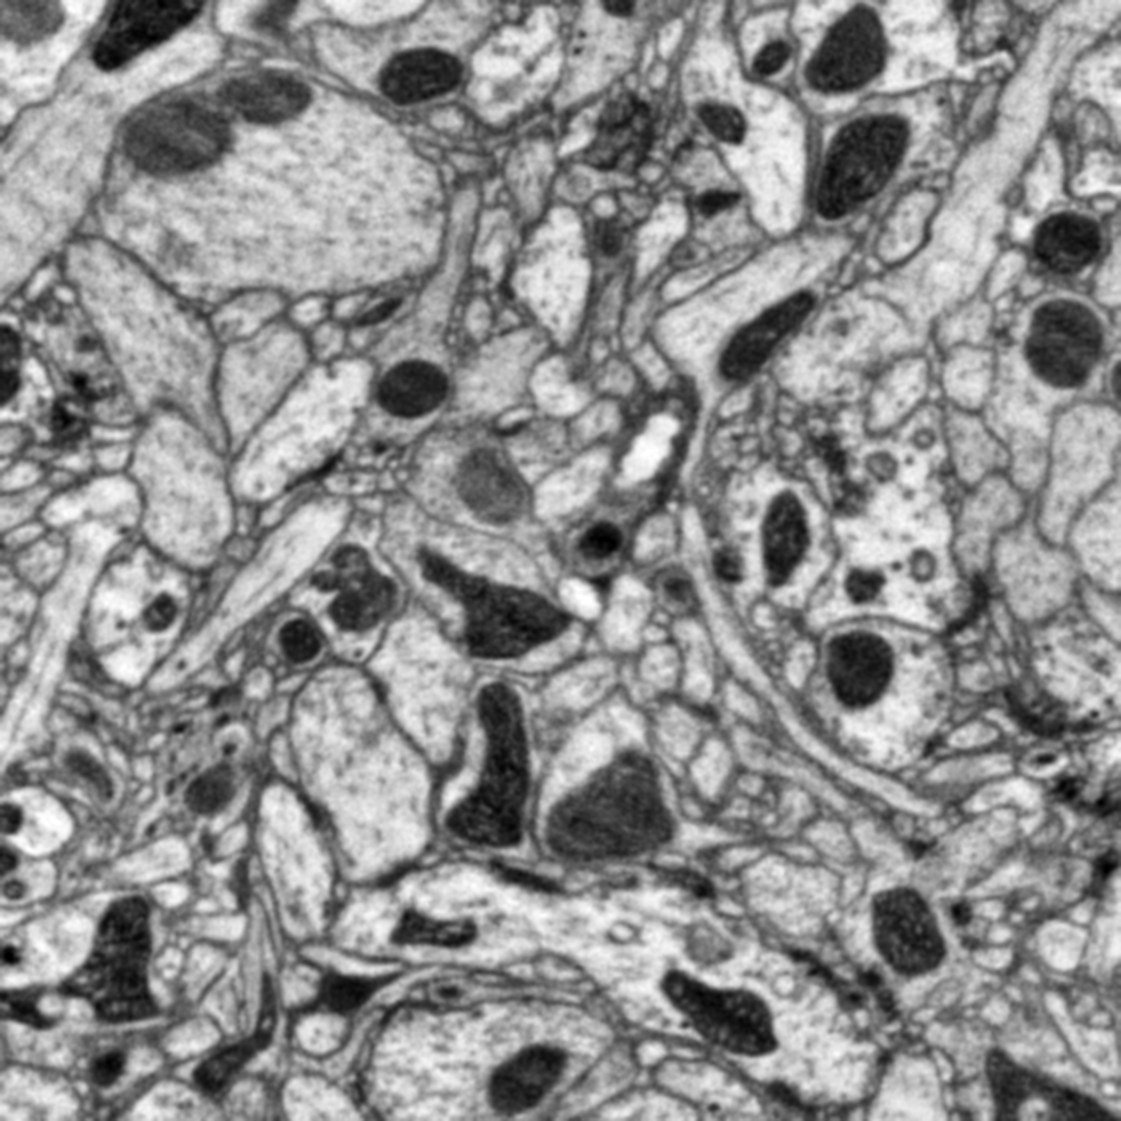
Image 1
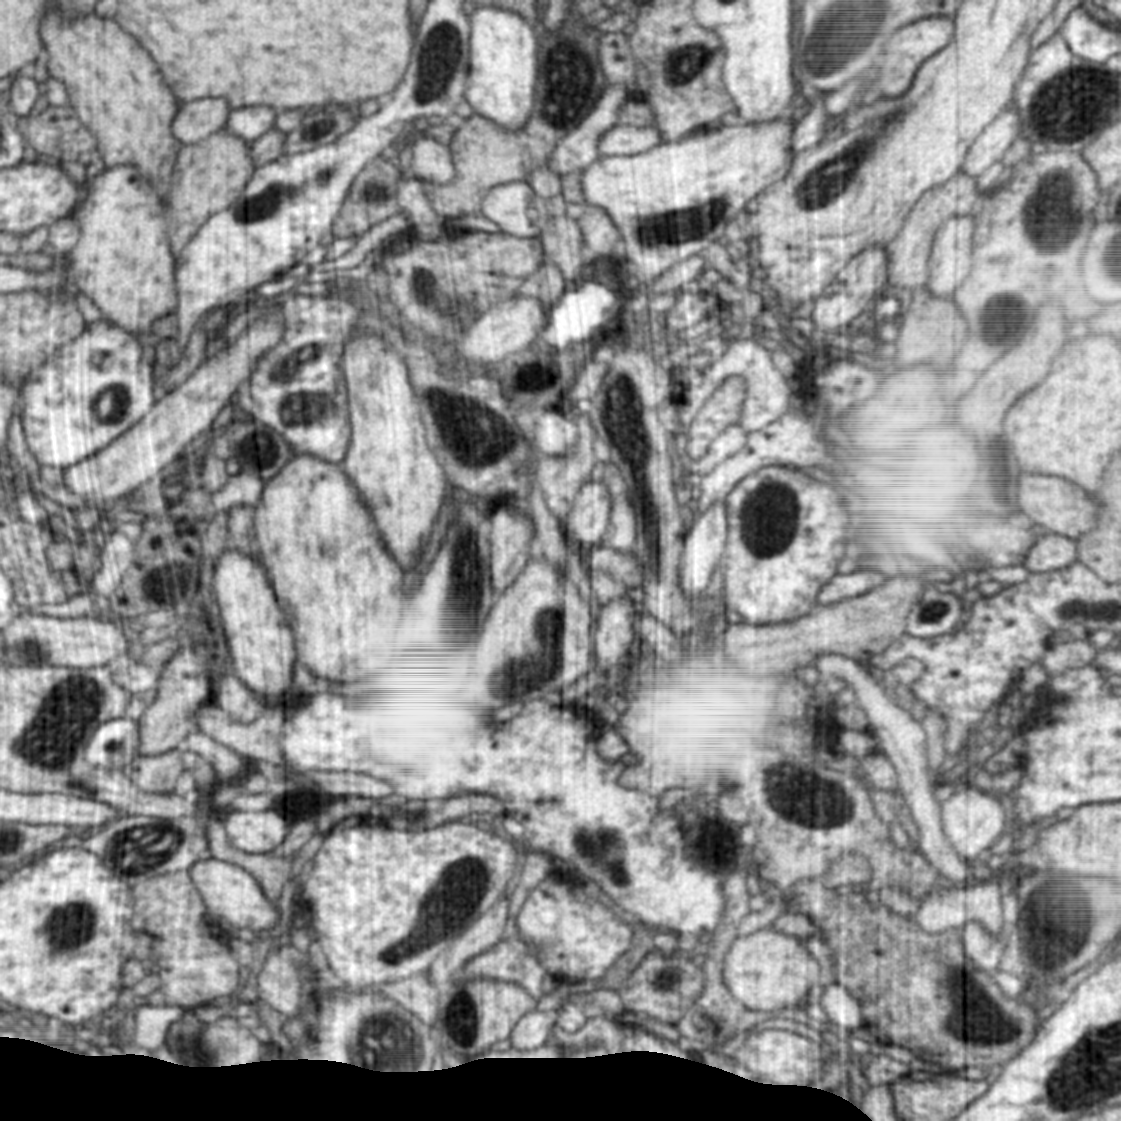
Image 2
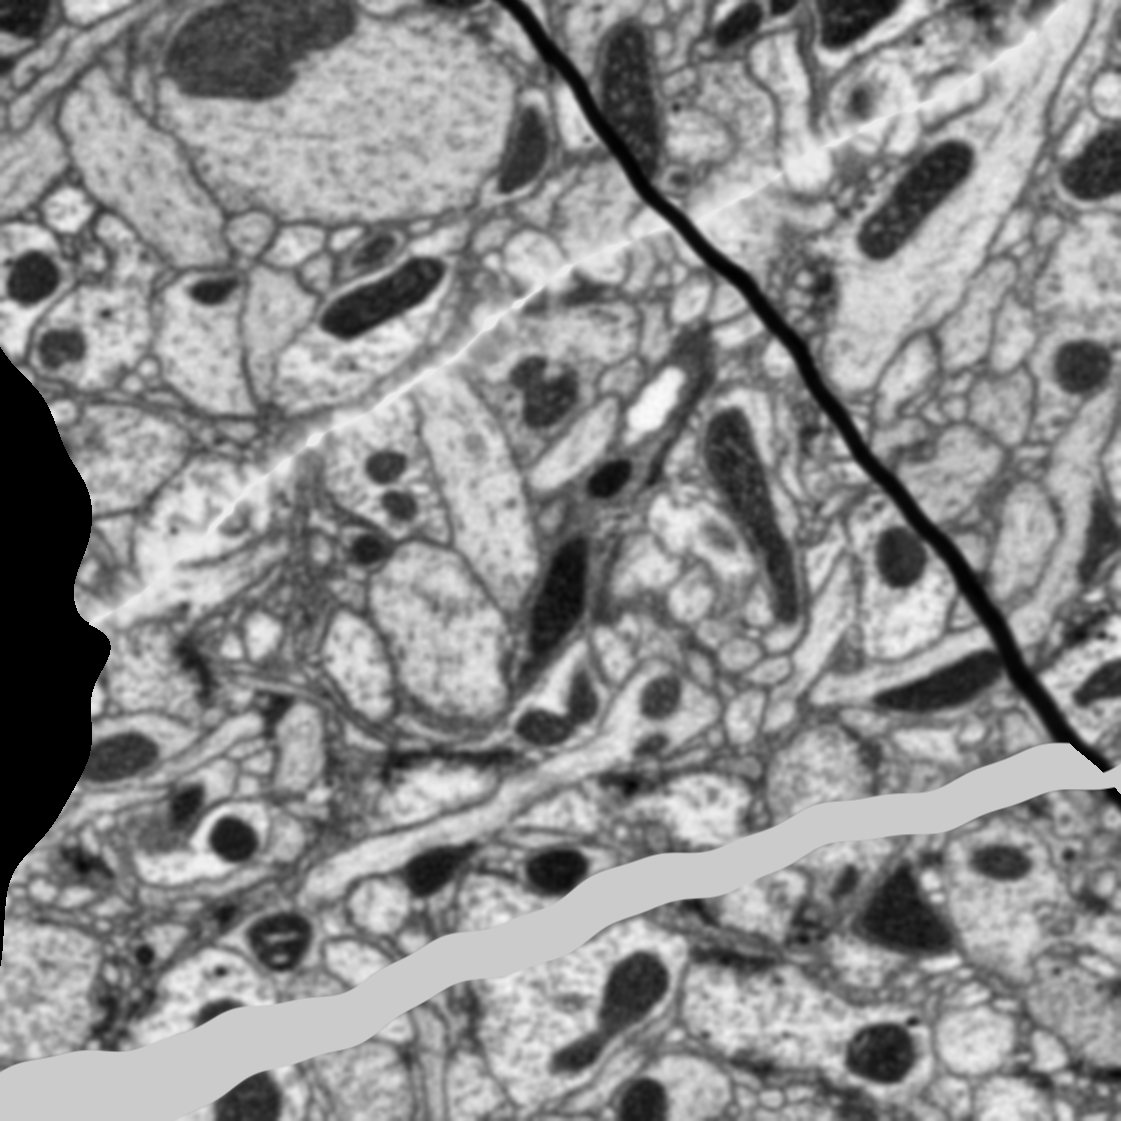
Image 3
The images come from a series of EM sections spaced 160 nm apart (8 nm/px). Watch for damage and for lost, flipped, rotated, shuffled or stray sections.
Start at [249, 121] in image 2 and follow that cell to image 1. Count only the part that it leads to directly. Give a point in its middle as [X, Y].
[316, 309]

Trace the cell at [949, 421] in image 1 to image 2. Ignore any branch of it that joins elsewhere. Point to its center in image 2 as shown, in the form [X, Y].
[932, 331]

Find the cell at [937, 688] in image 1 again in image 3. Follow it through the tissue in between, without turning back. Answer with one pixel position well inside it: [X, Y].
[907, 556]

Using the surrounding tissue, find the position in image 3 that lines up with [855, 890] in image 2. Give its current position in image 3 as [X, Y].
[1052, 935]

